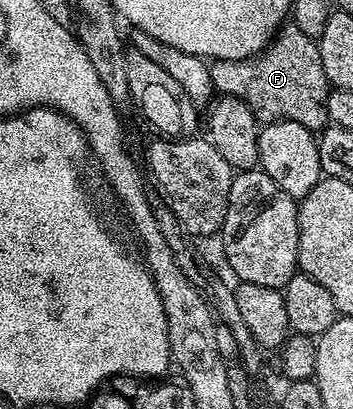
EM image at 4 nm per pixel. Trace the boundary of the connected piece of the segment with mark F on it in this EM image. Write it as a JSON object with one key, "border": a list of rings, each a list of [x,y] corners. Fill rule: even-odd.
{"border":[[[293,22],[283,23],[274,34],[273,40],[256,56],[243,60],[216,60],[210,64],[210,77],[215,89],[225,96],[235,96],[244,101],[254,111],[259,121],[291,120],[311,130],[327,127],[326,93],[328,85],[324,74],[324,62],[320,62],[320,50],[315,37],[304,34]]]}

